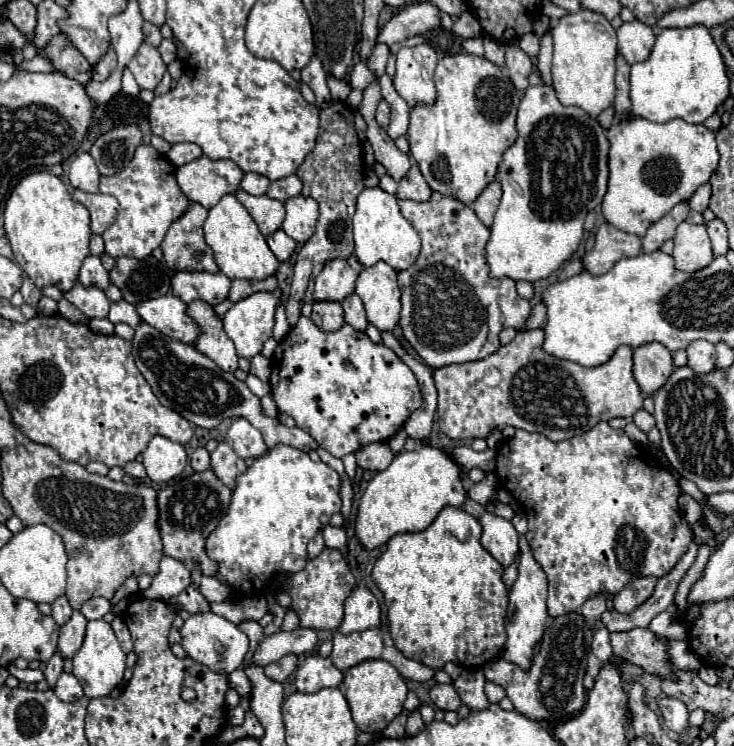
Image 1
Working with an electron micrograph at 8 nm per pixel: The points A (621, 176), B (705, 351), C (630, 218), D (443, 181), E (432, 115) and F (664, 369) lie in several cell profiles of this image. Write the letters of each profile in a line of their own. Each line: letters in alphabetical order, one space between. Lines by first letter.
A C
B
D E
F

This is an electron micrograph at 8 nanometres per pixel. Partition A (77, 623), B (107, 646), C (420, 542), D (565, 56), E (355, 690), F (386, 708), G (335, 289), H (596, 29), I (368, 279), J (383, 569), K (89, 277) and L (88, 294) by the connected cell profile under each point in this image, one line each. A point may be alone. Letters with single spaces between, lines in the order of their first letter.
A
B
C J
D H
E F
G
I
K
L

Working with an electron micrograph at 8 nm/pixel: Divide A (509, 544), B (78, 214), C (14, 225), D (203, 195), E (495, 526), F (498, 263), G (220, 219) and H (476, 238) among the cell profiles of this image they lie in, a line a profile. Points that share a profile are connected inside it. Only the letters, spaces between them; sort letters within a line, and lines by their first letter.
A E
B C
D
F
G
H

